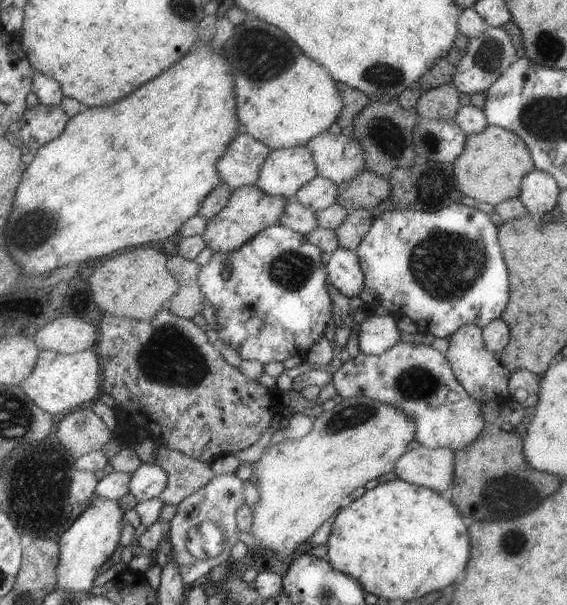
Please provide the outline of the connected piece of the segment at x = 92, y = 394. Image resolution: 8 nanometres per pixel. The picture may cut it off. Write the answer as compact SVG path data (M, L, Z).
M42 350L35 371L20 386L41 409L52 416L63 416L97 400L103 391L102 362L95 351L62 354L57 350Z

